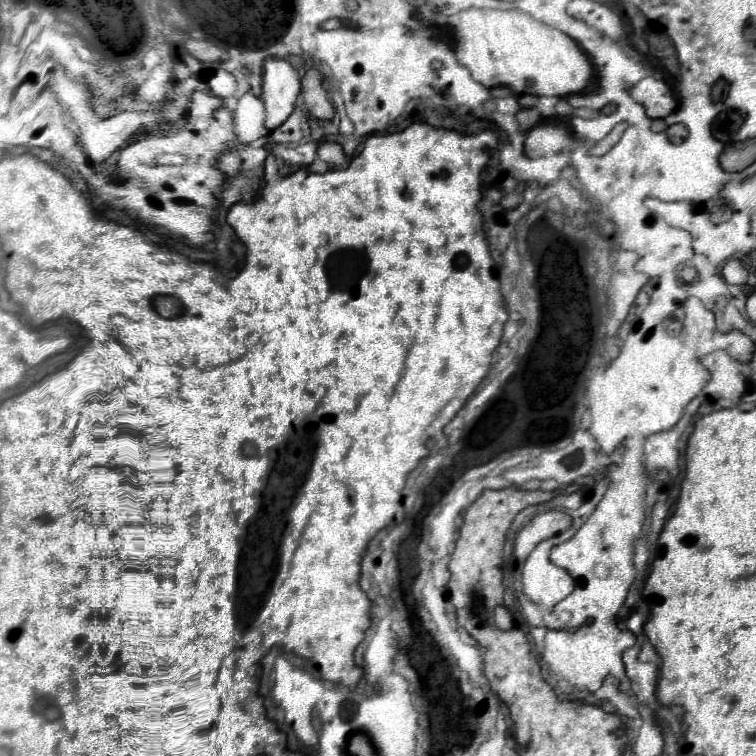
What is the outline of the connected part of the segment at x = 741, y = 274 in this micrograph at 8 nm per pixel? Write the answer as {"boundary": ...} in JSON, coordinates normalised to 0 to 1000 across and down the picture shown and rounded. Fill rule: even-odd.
{"boundary":[[[964,344],[959,352],[956,352],[956,368],[964,373],[964,376],[985,376],[988,373],[988,354],[978,347],[978,344]]]}

